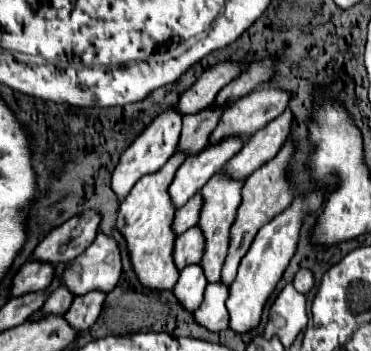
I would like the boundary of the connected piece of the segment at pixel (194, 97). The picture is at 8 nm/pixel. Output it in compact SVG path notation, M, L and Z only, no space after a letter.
M222 62L222 64L216 64L212 68L208 68L194 86L190 86L178 100L176 104L176 110L186 116L186 114L196 114L200 112L202 108L208 108L216 94L220 92L222 86L226 86L228 82L232 82L236 76L238 76L240 68L236 64L230 64L230 62Z

